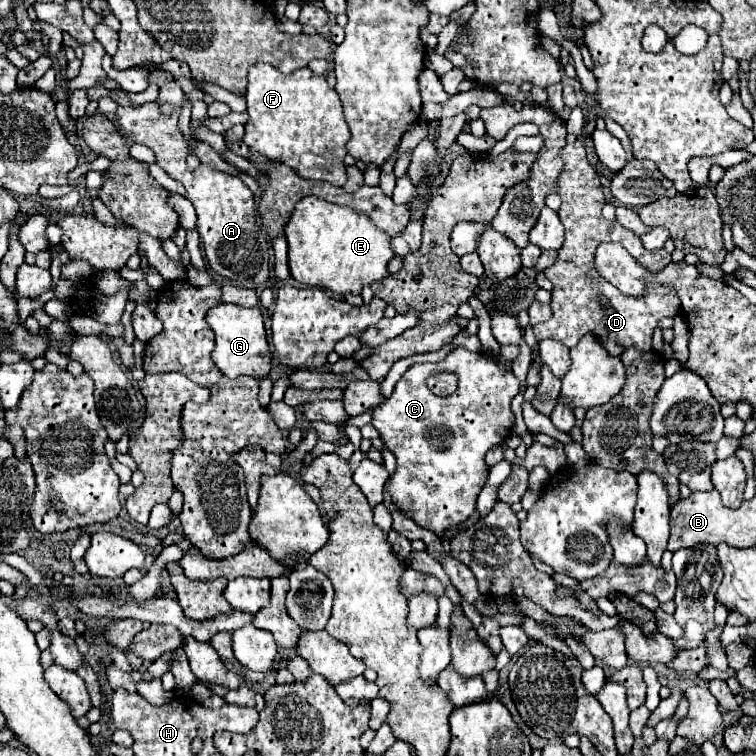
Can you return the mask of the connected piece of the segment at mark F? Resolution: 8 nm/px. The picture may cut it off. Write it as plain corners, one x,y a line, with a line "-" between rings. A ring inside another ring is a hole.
261,62
261,66
249,70
245,100
249,122
245,124
243,142
251,150
269,160
287,164
303,178
325,180
333,186
343,186
347,182
343,158
351,134
343,118
339,94
327,86
325,76
315,74
309,68
281,74
277,68

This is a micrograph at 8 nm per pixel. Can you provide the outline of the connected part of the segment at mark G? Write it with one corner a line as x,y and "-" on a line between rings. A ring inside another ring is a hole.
219,304
209,310
207,322
215,332
215,348
211,352
213,364
227,376
251,376
255,380
263,380
271,372
271,350
267,344
263,316
259,308
239,308
233,304

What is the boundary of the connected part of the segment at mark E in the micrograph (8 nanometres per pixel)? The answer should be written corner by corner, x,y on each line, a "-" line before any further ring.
317,196
303,198
293,216
289,218
285,226
285,238
289,242
289,270
291,276
301,286
317,286
327,288
335,294
361,294
363,286
371,286
377,280
383,280
387,272
387,262
395,256
391,250
391,236
385,234
381,228
373,224
373,220
357,210
351,210
349,206
337,206
329,204
327,200
321,200

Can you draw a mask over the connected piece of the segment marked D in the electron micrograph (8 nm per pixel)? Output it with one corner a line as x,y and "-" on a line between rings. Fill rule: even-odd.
581,140
567,144
561,150
561,156
565,158
565,170
561,172
557,184
563,204
557,214
565,226
565,244
557,252
557,260
549,268
545,268
545,276
553,282
553,300
551,300
553,318
533,326
535,338
539,342
545,338
553,338
573,348
577,346
581,336
593,332
613,356
619,356
629,346
649,350
657,322
667,316
677,316
679,310
677,292
673,290
673,286
647,282
647,292
643,294
643,298
625,296
623,292
615,290
615,286
609,284
595,270
595,248
601,242
619,242
651,274
661,272
671,262
671,254
663,248
655,252
645,250
639,236
623,228
619,222
609,222
603,218
601,208
605,204
605,198
601,182
593,166
587,162
585,146

